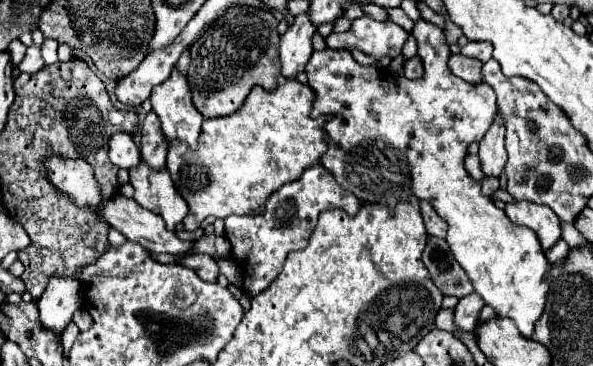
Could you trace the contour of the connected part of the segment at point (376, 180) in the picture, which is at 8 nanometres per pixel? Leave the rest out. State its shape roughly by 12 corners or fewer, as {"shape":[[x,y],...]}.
{"shape":[[419,20],[425,74],[305,66],[321,164],[391,214],[447,222],[475,292],[529,338],[549,288],[533,230],[463,166],[497,112]]}

